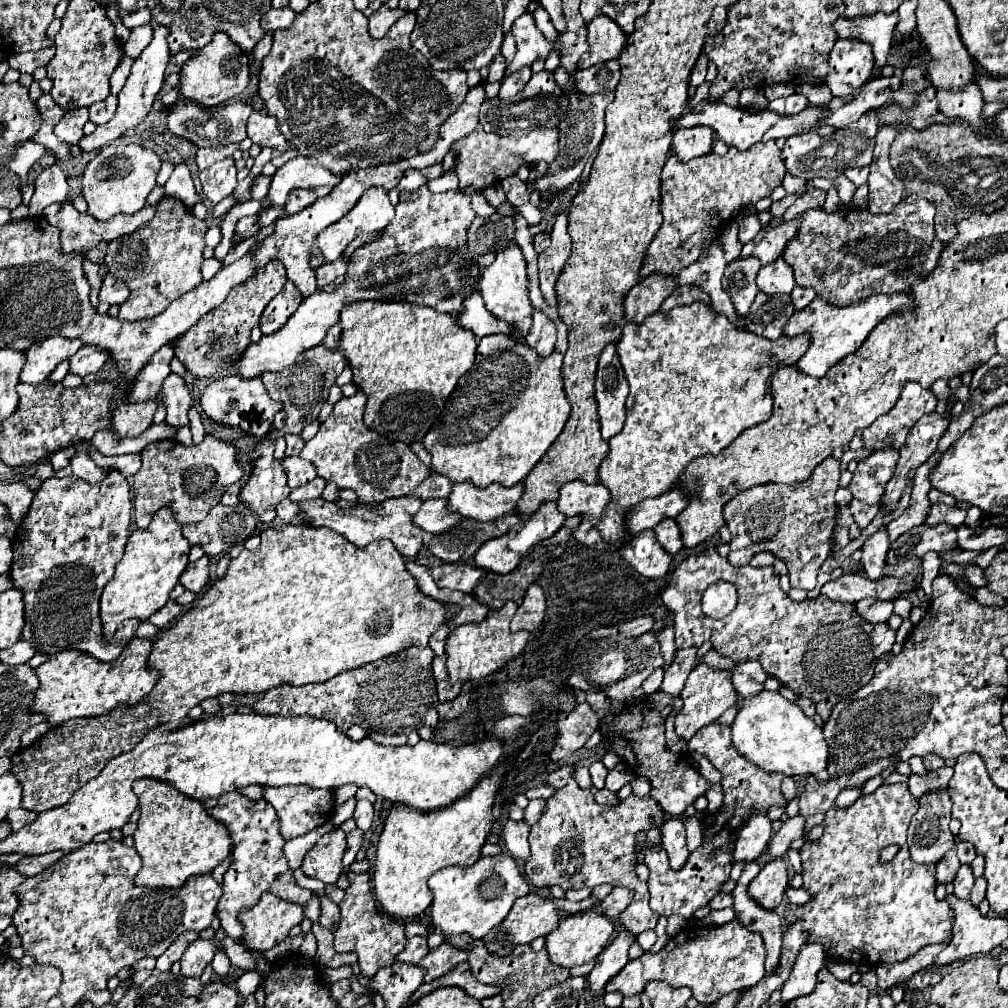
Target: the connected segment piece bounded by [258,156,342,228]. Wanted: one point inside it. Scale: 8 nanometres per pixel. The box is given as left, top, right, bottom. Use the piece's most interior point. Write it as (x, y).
(301, 172)

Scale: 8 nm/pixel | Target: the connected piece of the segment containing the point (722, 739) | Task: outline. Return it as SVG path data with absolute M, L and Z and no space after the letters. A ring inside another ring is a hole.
M712 722L694 734L688 742L688 748L694 752L702 752L716 770L722 774L722 790L724 802L716 814L704 812L702 816L702 844L690 852L686 864L680 870L672 870L668 866L668 854L662 846L648 846L644 848L644 864L650 870L648 888L650 888L650 908L660 916L684 916L690 918L698 908L708 906L708 902L722 890L722 884L730 878L732 868L732 852L740 830L748 824L748 820L758 812L768 812L770 806L786 806L786 798L780 792L782 774L766 774L764 770L756 768L754 764L746 762L740 754L736 754L730 742L730 728Z

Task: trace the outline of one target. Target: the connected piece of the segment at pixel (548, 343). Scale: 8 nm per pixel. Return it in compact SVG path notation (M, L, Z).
M534 310L532 318L534 324L530 328L530 334L526 336L526 344L534 348L538 354L548 356L556 344L556 326L548 316L544 316L542 310Z

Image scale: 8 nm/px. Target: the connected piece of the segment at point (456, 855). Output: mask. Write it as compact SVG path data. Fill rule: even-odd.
M500 766L492 776L480 780L464 798L458 802L438 808L434 812L418 812L414 808L396 808L386 818L384 830L378 840L374 860L374 894L382 910L396 920L410 920L420 916L432 902L432 894L426 880L446 868L462 866L468 868L480 858L480 848L492 828L492 804L504 776Z

